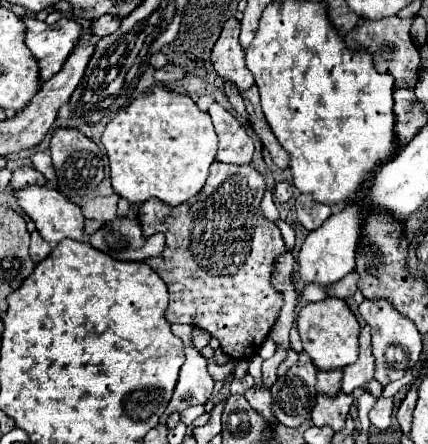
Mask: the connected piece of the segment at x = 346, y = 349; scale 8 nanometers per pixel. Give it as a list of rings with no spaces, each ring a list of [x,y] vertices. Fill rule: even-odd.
[[[328,297],[318,303],[308,303],[306,307],[300,309],[296,325],[304,345],[304,353],[308,353],[308,357],[320,371],[344,369],[346,365],[352,365],[356,361],[360,353],[360,345],[358,345],[360,325],[342,299]]]

